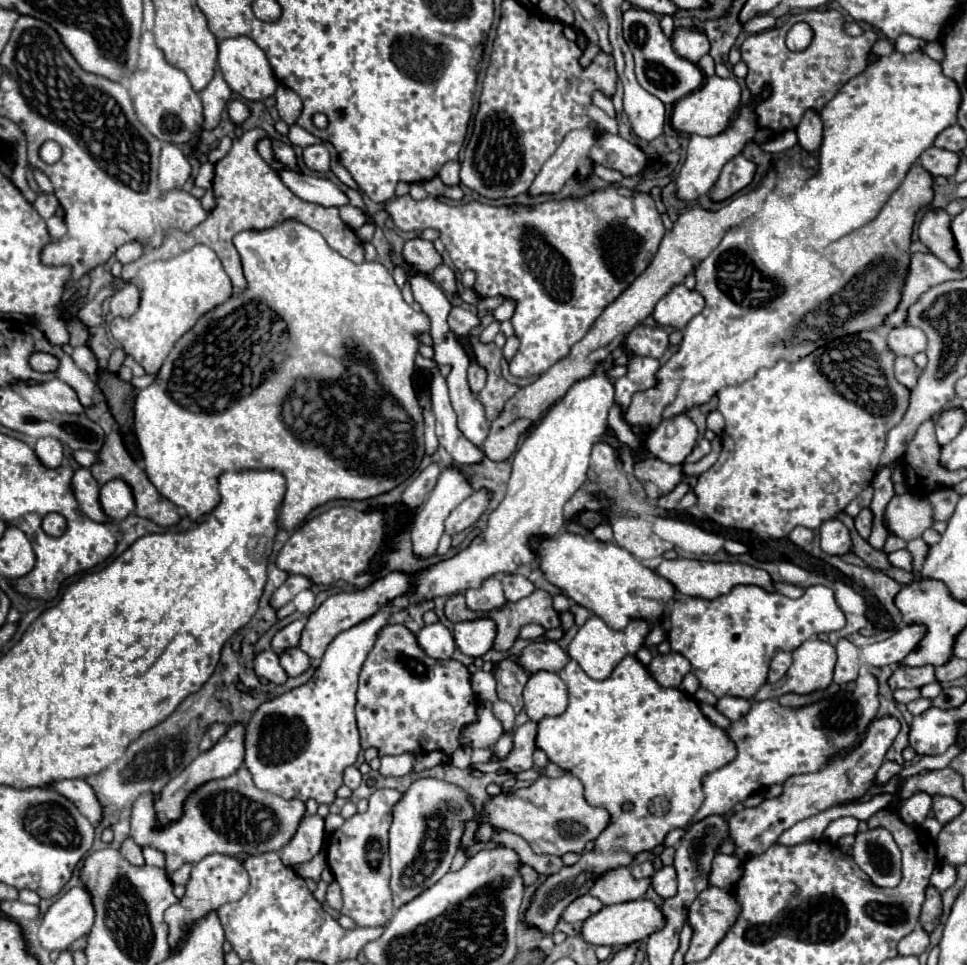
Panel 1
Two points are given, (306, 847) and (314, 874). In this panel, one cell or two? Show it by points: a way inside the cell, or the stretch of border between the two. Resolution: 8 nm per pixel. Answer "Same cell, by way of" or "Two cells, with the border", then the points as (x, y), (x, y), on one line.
Two cells, with the border (293, 867), (299, 866), (300, 864), (305, 864), (306, 862), (311, 862), (312, 858), (316, 857), (316, 854), (319, 854), (321, 851), (324, 851)

